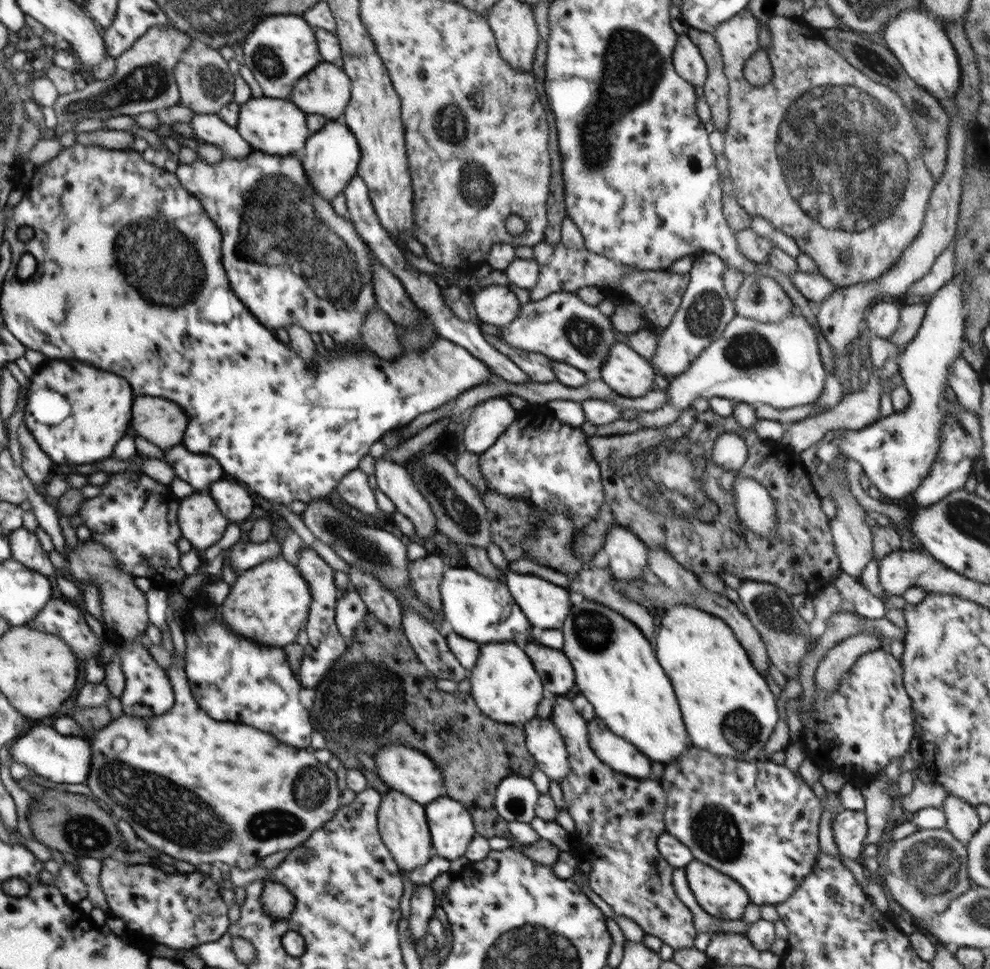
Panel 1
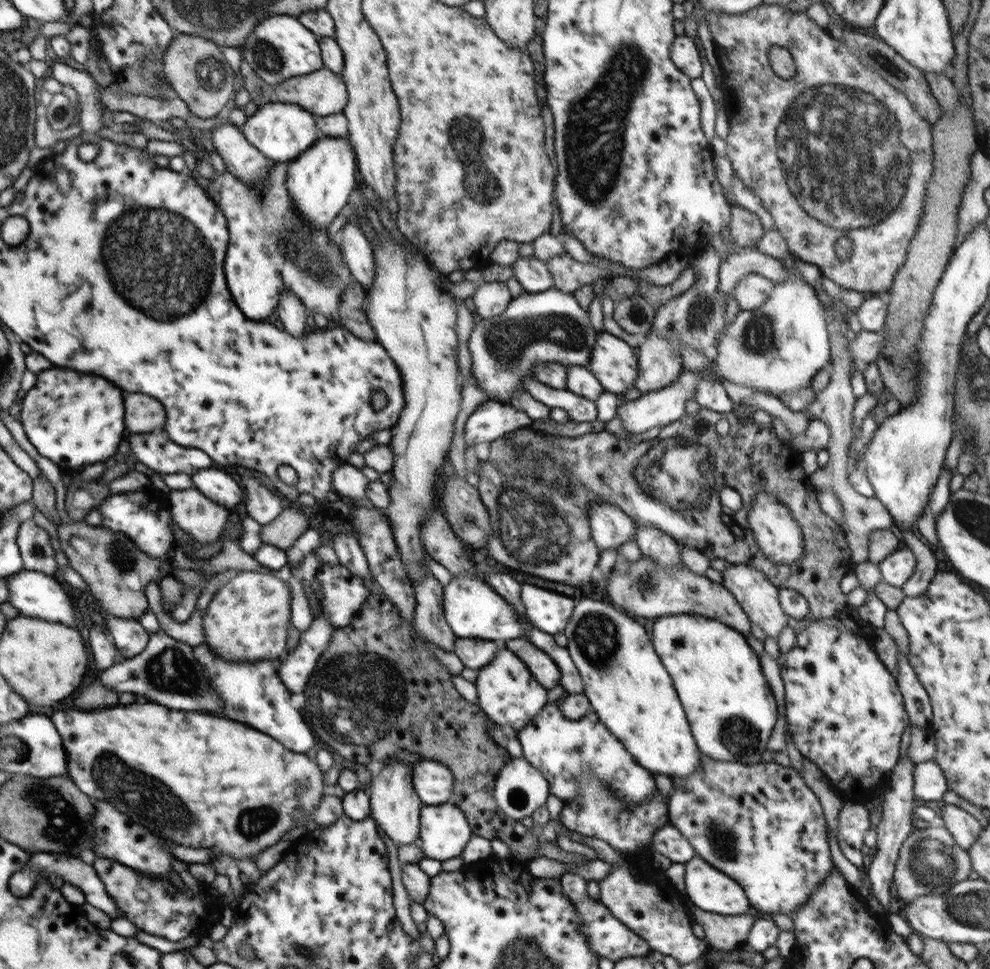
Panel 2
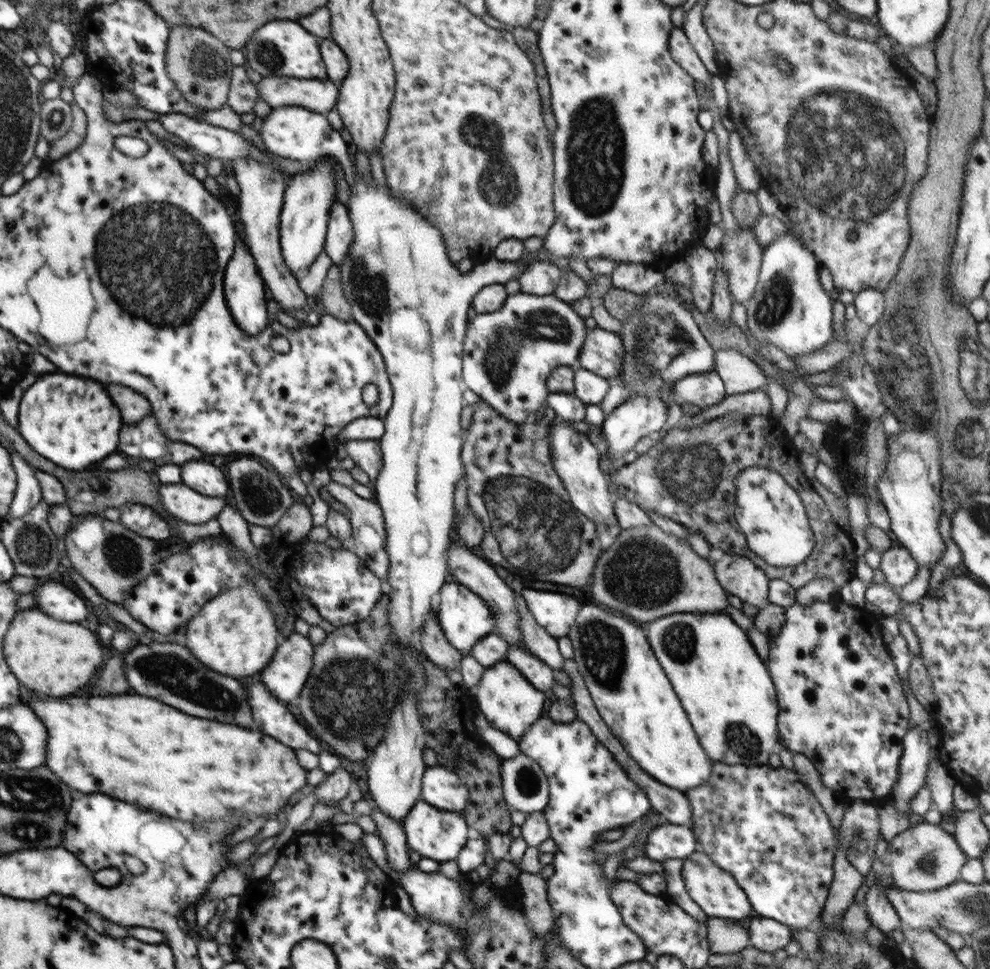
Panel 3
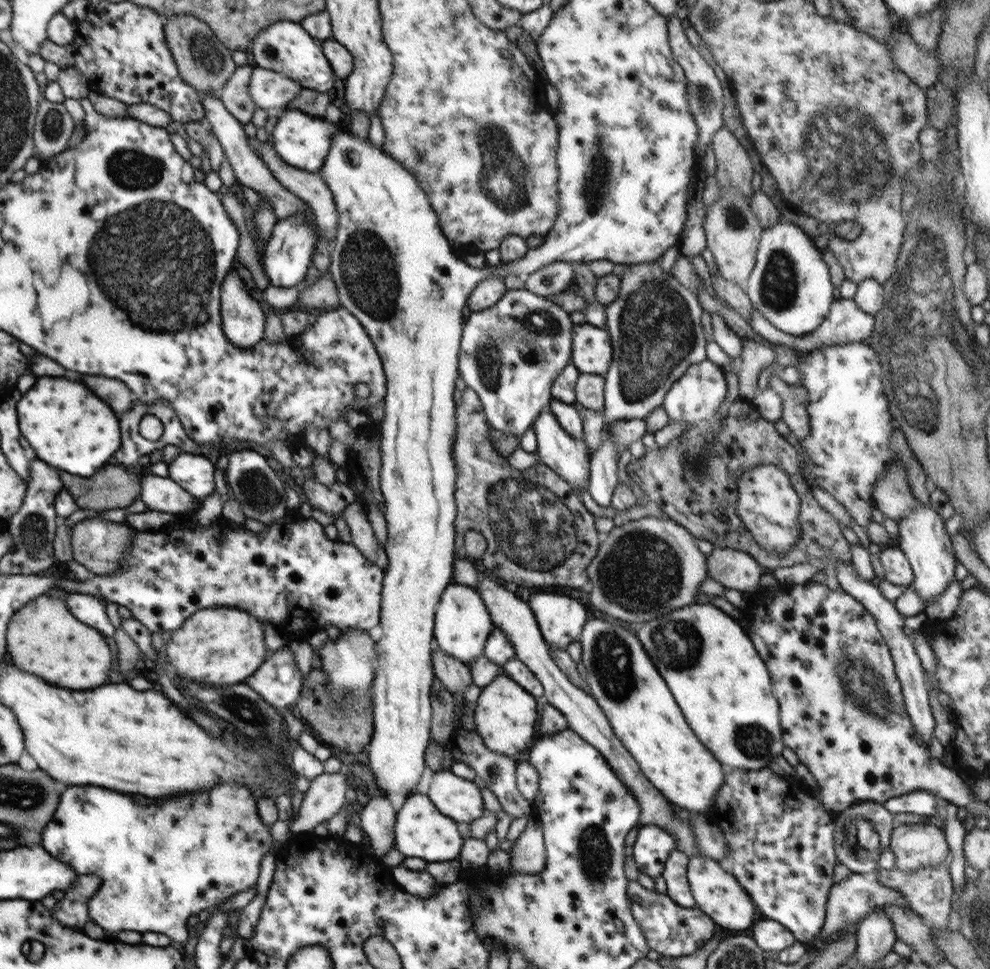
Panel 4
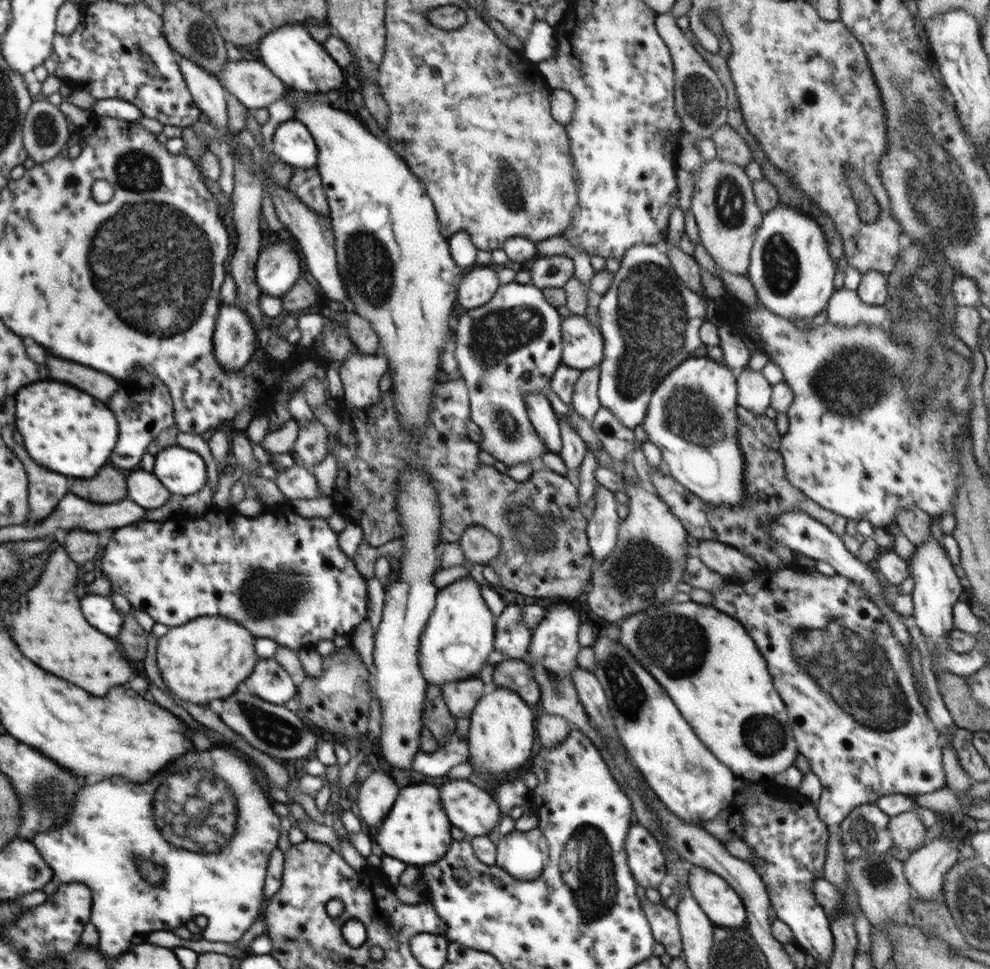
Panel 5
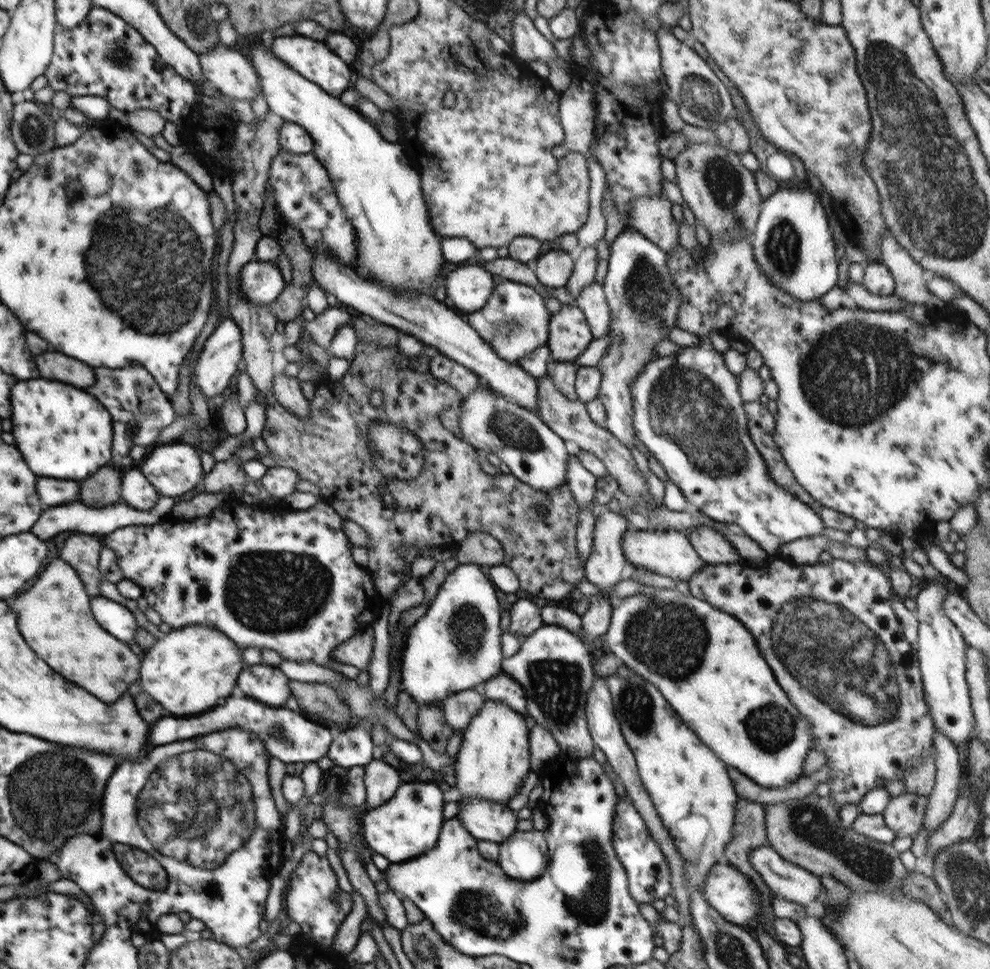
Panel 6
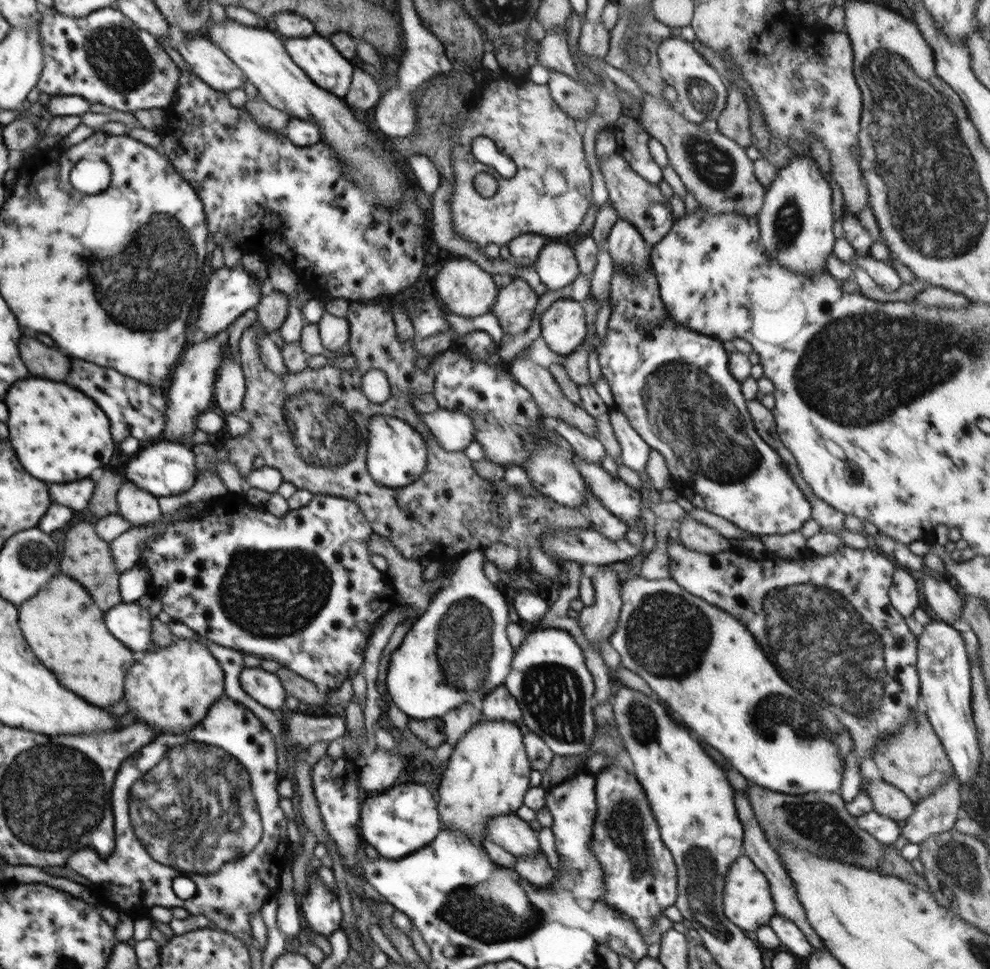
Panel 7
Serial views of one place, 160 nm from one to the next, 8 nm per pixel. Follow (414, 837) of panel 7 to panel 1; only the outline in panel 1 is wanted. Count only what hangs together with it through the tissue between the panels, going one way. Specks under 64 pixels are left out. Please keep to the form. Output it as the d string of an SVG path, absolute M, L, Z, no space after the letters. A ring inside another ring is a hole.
M444 795L424 808L434 854L450 861L463 856L476 836L467 807Z

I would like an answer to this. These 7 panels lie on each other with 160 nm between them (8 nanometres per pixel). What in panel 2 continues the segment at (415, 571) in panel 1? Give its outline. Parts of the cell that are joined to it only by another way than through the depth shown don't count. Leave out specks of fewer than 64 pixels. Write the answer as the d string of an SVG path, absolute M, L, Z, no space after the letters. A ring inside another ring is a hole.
M431 572L426 573L413 586L415 591L414 628L416 634L443 651L454 653L457 636L445 620L443 586Z

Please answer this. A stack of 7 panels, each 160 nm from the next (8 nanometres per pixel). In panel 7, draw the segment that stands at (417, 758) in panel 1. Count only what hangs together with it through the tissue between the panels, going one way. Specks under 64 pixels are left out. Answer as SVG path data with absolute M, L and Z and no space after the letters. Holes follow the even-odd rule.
M502 814L486 824L488 839L515 858L536 858L542 852L538 833L524 820L513 814Z

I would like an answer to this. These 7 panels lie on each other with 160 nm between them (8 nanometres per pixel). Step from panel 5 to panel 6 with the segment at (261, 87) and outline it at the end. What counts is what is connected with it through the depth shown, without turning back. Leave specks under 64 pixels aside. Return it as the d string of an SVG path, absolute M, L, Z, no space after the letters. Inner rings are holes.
M211 48L198 56L206 80L225 96L251 102L262 95L259 74L246 55L229 48L225 52Z

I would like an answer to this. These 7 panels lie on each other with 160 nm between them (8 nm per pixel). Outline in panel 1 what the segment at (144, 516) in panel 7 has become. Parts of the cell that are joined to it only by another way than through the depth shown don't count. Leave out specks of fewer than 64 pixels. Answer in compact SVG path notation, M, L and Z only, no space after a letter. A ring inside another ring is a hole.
M207 492L182 497L177 521L183 537L195 551L204 551L216 544L230 523Z

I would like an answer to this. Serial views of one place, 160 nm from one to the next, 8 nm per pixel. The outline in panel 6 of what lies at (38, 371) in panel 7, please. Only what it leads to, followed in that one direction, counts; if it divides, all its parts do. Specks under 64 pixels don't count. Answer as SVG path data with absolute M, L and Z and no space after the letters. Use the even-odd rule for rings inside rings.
M46 352L42 356L36 356L36 364L38 364L40 376L48 380L66 382L78 388L88 388L96 382L96 374L92 367L76 362L60 352Z

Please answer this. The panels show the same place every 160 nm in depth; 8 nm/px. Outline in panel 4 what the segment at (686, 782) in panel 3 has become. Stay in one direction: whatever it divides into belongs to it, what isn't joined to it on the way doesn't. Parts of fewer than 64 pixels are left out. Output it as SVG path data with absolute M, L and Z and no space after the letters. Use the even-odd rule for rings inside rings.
M588 618L578 638L582 647L581 662L587 672L587 685L598 706L605 712L614 734L634 757L644 776L669 800L691 813L706 813L712 806L716 791L724 782L726 767L700 742L684 720L674 696L670 694L664 678L648 658L636 634L624 629L620 623Z

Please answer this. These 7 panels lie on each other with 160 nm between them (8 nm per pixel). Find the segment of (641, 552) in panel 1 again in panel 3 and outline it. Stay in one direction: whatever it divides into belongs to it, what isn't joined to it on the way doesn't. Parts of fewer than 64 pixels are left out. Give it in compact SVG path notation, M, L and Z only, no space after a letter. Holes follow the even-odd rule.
M552 422L550 428L554 430L548 438L554 470L568 491L574 508L596 524L606 524L608 527L616 525L618 522L614 510L615 502L610 501L608 482L600 470L600 455L596 445L586 434L575 431L568 423Z

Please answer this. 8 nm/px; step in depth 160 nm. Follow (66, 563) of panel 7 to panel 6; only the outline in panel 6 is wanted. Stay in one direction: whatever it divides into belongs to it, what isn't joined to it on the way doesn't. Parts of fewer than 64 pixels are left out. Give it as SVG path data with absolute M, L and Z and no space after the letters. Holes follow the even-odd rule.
M78 532L69 533L63 544L59 557L79 574L91 597L100 596L99 554L103 545L93 535Z

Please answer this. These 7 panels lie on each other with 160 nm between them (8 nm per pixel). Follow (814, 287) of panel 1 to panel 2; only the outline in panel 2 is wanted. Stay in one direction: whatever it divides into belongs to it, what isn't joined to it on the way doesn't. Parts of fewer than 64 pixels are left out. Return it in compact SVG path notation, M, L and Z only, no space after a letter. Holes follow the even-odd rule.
M739 248L736 253L729 253L726 261L719 268L720 290L727 298L738 281L752 273L761 274L771 282L783 282L787 272L783 270L782 260L772 258L757 248Z

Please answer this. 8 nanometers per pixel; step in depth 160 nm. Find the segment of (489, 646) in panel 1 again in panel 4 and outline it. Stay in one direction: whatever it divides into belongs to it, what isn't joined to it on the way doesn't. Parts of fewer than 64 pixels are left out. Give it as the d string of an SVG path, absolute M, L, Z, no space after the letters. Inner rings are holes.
M502 671L488 686L482 687L475 705L476 732L490 750L510 758L528 750L534 738L534 722L538 720L538 702L535 699Z

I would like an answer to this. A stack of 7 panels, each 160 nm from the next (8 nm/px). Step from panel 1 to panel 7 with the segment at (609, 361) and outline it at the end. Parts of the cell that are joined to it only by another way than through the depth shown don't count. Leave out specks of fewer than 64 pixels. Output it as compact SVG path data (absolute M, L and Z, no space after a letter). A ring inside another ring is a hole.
M569 298L557 300L540 320L542 337L557 355L568 355L586 339L587 322L583 304Z

